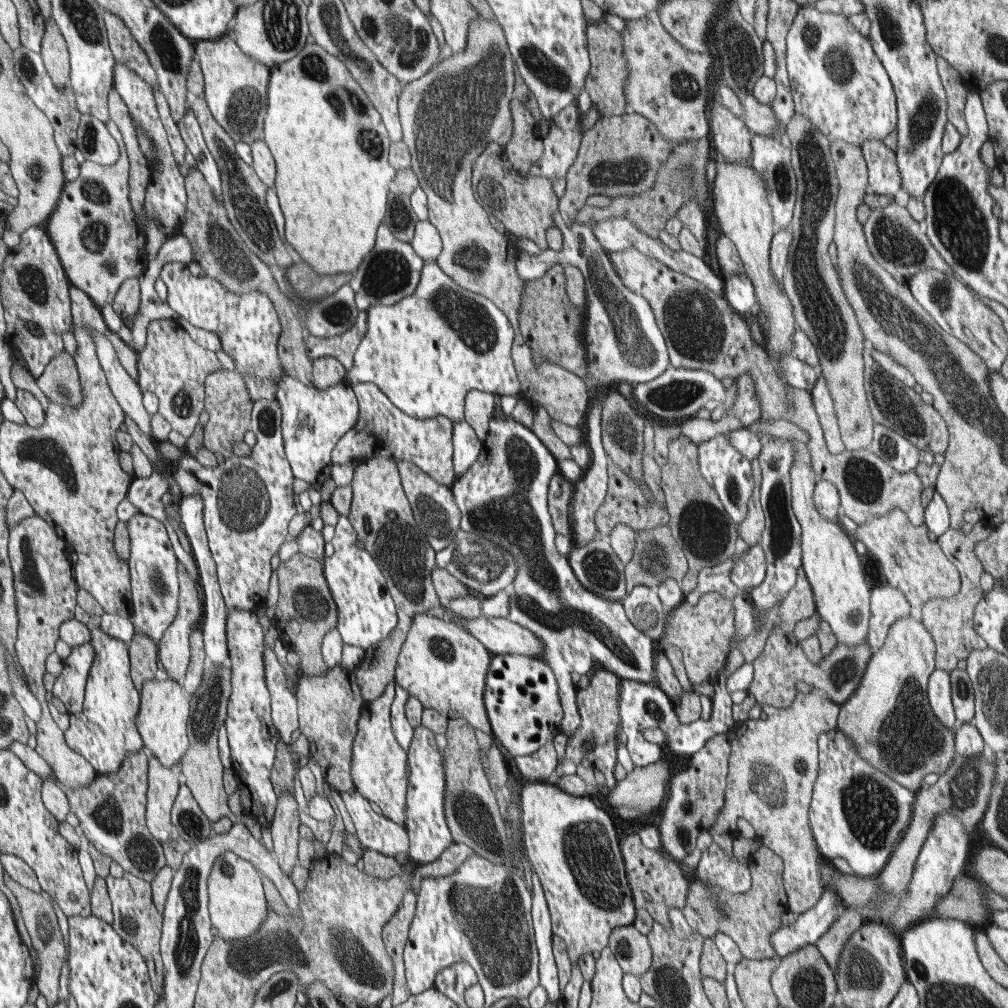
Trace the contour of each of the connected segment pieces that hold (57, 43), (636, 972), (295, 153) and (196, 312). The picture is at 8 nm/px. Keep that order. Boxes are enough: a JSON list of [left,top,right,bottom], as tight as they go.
[[41,15,70,92],[608,925,652,977],[264,43,397,276],[159,262,284,401]]

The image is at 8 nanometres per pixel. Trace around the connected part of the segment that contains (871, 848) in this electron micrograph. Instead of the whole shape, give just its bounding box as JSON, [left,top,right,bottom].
[809,729,917,877]

